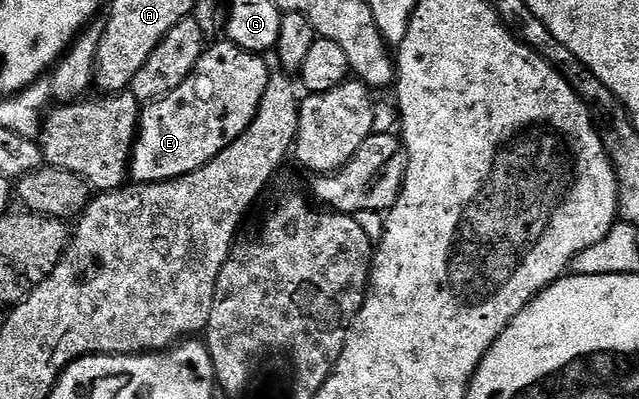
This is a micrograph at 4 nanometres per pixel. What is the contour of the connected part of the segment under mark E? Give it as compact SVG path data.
M222 42L223 44L215 44L206 49L202 58L197 62L197 66L193 70L193 74L189 74L189 78L185 78L185 82L181 82L181 86L177 86L177 90L173 90L173 94L169 94L160 100L153 100L146 105L139 113L138 132L135 133L134 144L131 148L130 171L129 176L136 185L140 184L159 184L163 180L176 180L185 174L189 174L193 170L197 170L201 166L205 166L205 162L209 162L213 158L217 158L217 154L221 154L221 150L225 150L225 146L229 146L237 138L241 138L241 134L249 126L249 122L253 122L253 118L257 114L257 106L261 106L261 94L265 94L265 86L269 82L269 78L273 75L272 69L267 69L267 64L262 55L254 52L246 52L241 50L235 44L230 42Z

